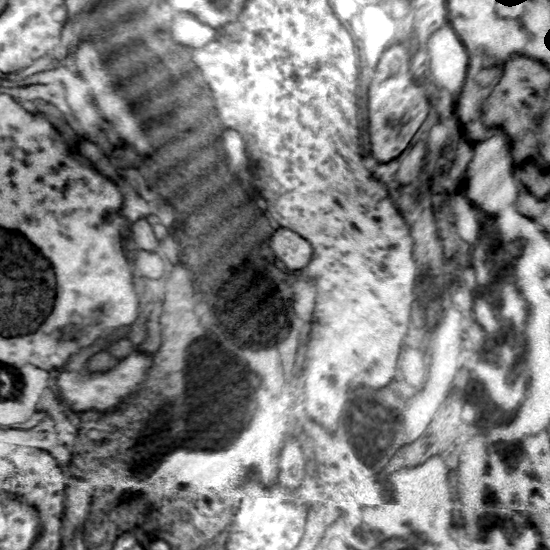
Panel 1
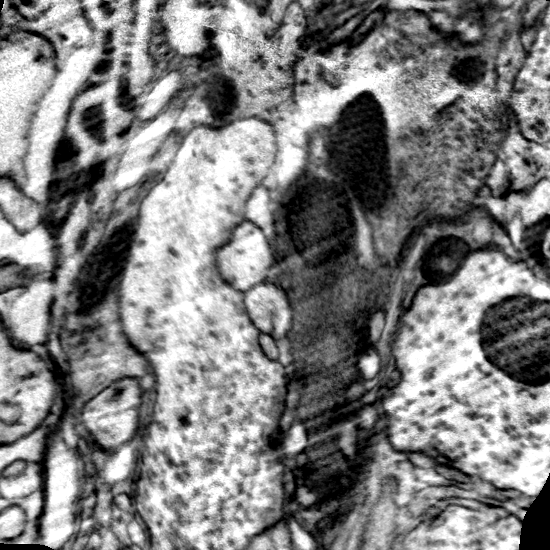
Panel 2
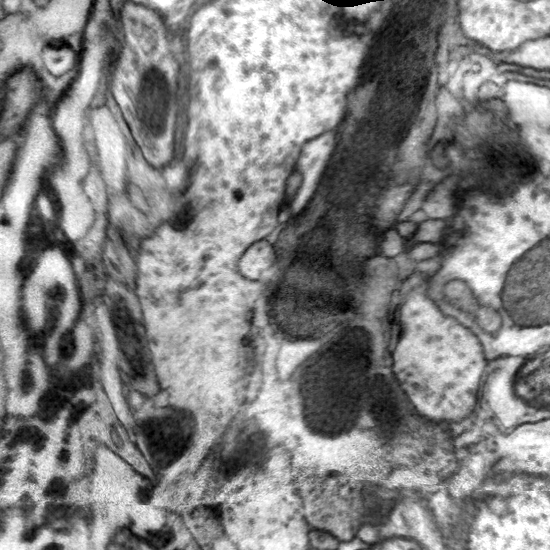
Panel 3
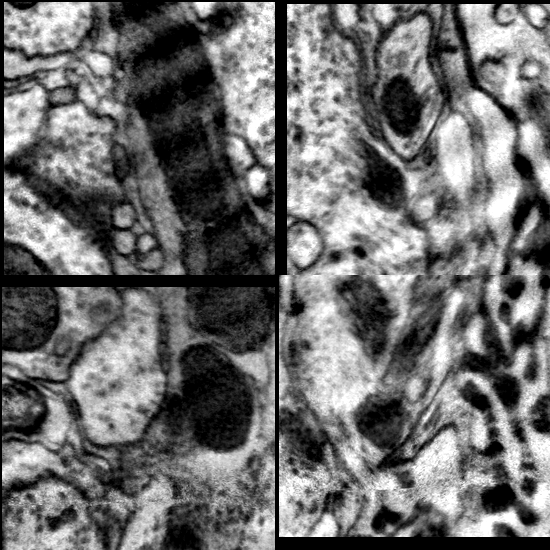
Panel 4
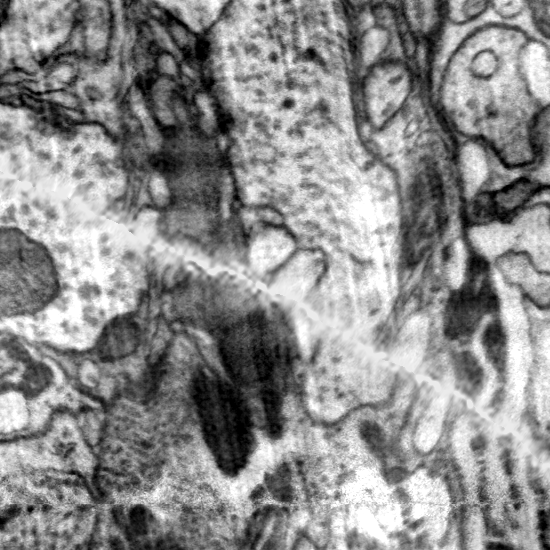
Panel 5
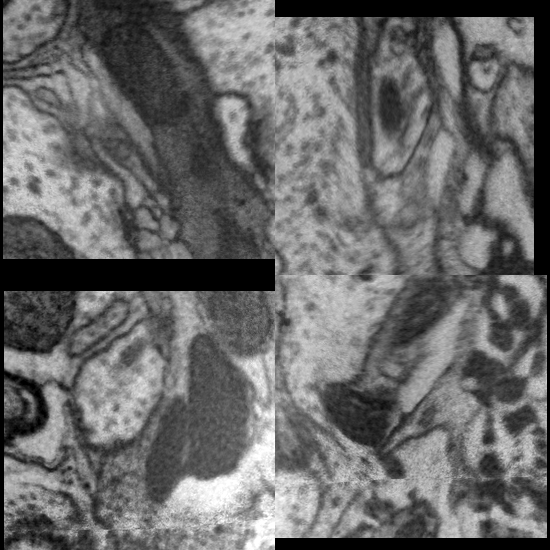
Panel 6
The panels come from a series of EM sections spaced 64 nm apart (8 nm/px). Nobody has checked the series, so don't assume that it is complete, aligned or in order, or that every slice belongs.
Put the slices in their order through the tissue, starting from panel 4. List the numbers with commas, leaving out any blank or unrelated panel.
4, 3, 6, 1, 2, 5

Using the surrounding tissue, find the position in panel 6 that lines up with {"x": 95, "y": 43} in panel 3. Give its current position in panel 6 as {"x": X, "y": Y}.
{"x": 447, "y": 49}

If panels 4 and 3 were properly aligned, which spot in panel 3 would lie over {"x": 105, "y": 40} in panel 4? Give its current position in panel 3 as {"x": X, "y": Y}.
{"x": 448, "y": 35}

